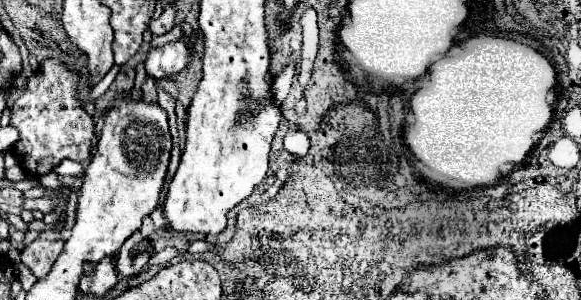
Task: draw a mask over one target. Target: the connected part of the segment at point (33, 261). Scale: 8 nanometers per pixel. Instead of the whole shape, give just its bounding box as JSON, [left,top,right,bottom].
[22,231,64,279]

